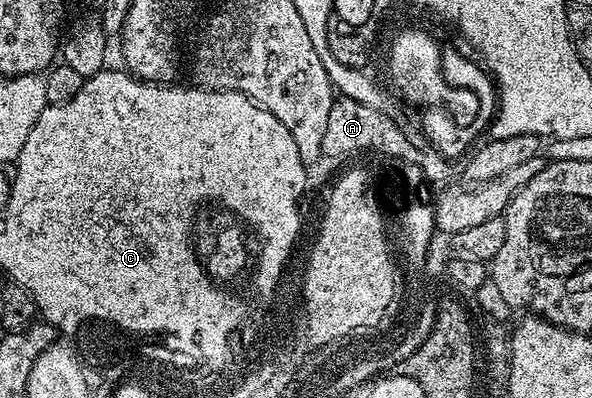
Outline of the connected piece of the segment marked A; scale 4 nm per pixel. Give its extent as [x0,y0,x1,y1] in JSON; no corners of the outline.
[324,96,458,187]

